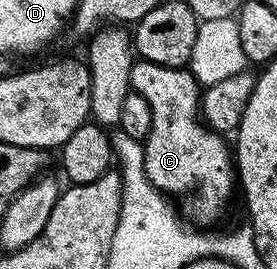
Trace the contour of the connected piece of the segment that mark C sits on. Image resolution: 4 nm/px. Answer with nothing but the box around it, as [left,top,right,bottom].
[130,58,234,219]

